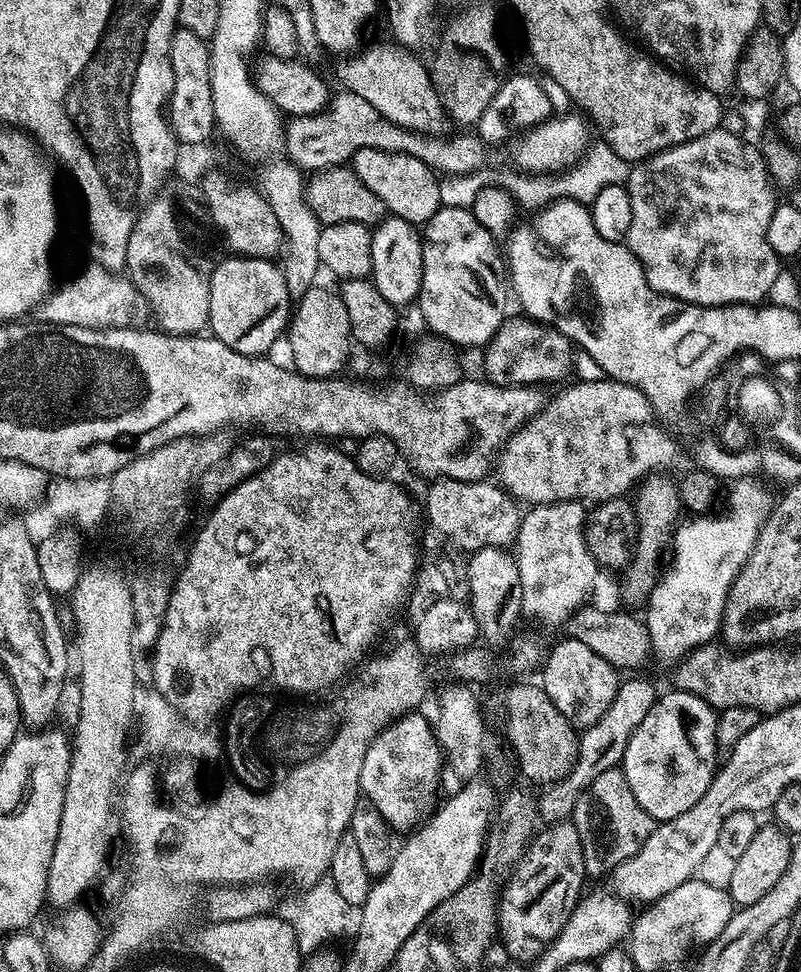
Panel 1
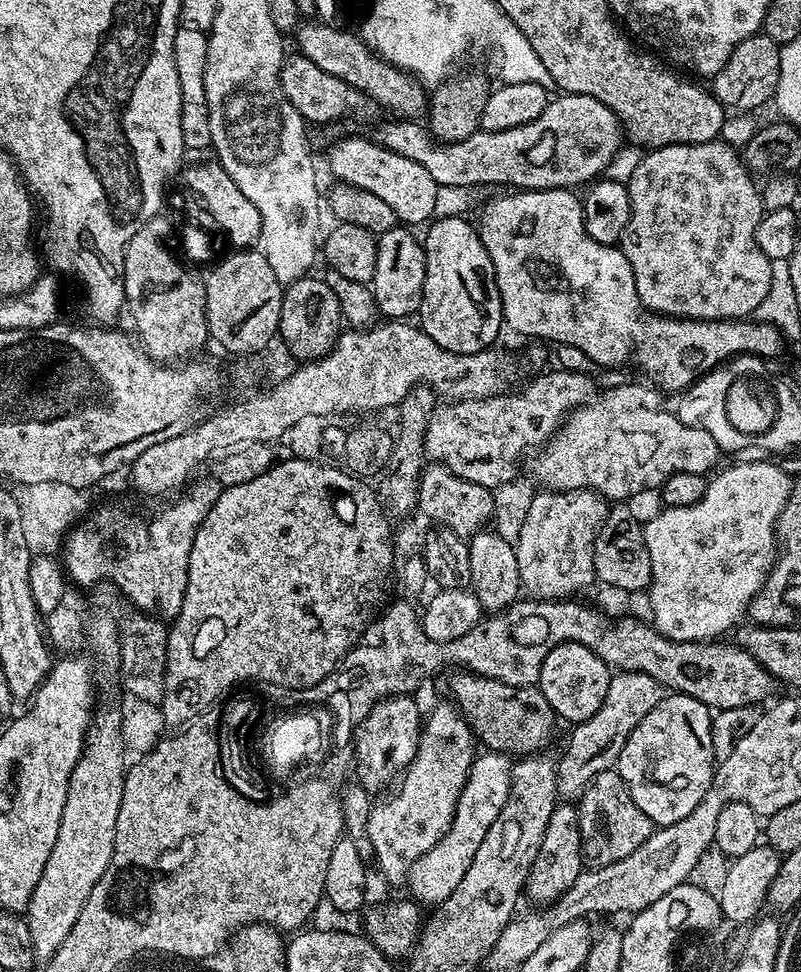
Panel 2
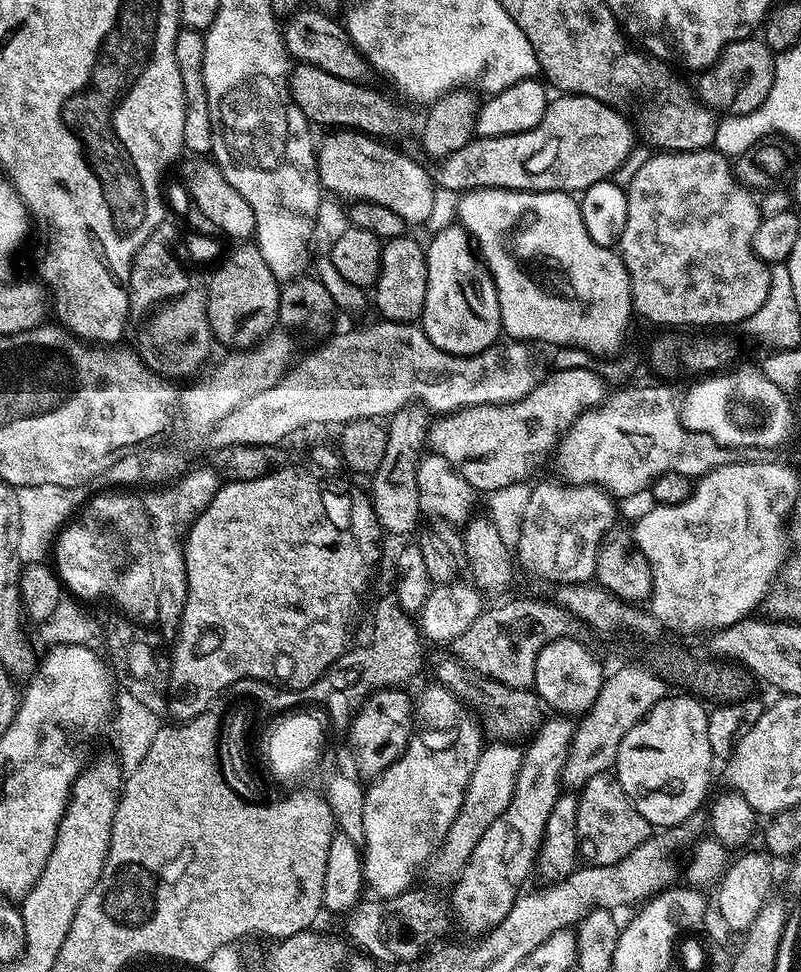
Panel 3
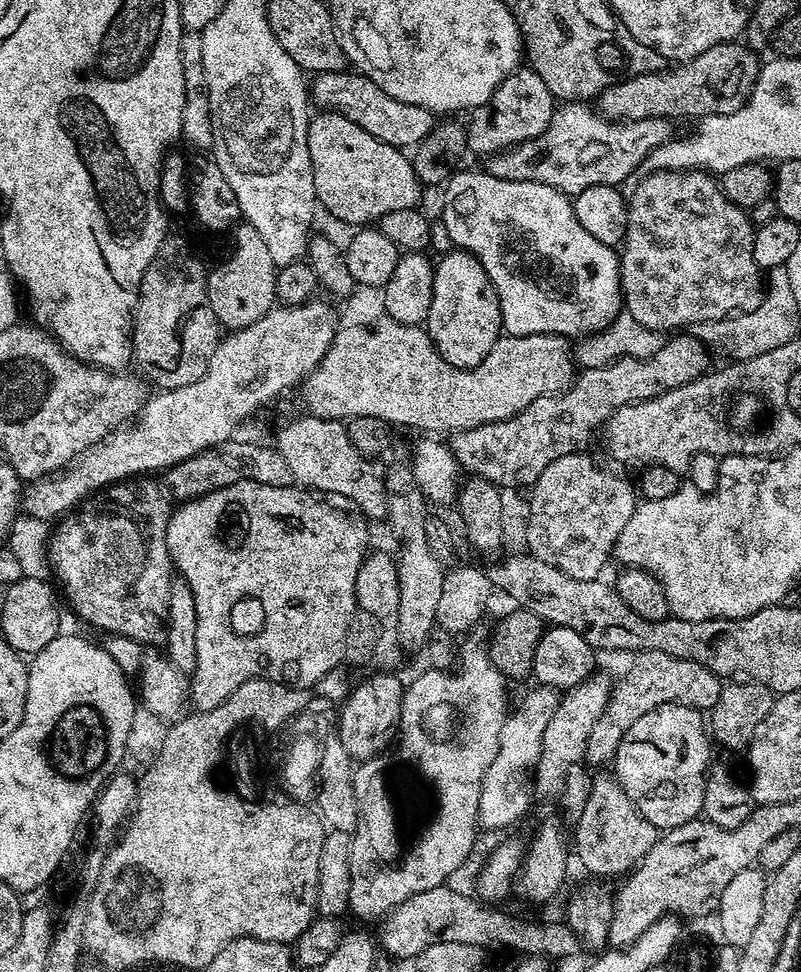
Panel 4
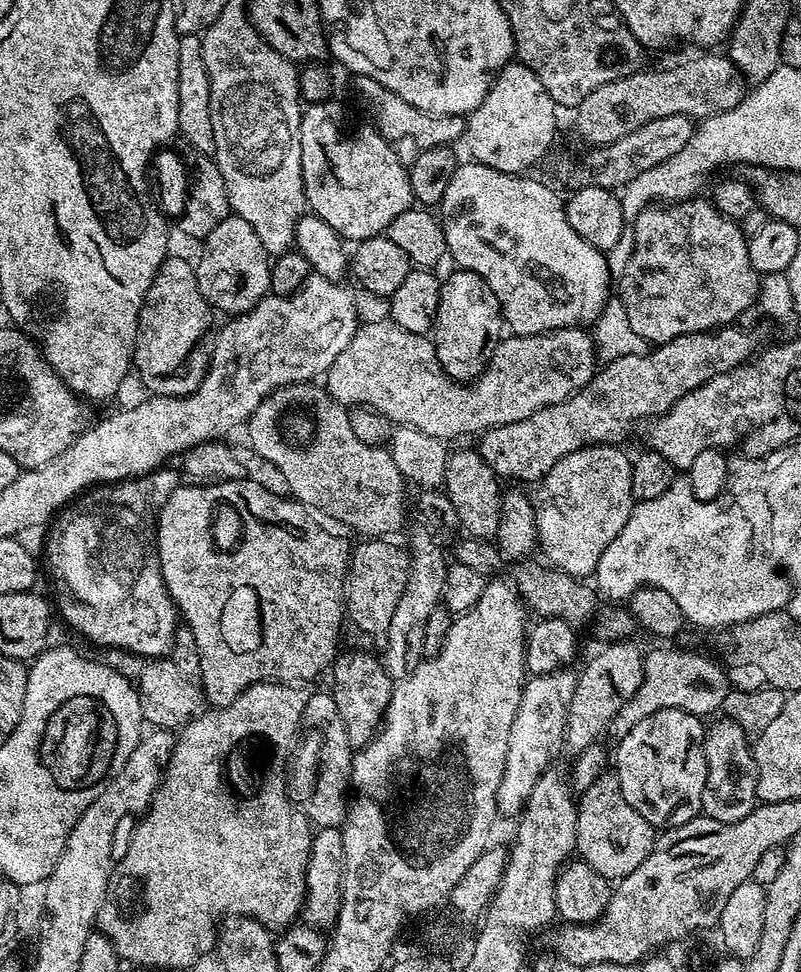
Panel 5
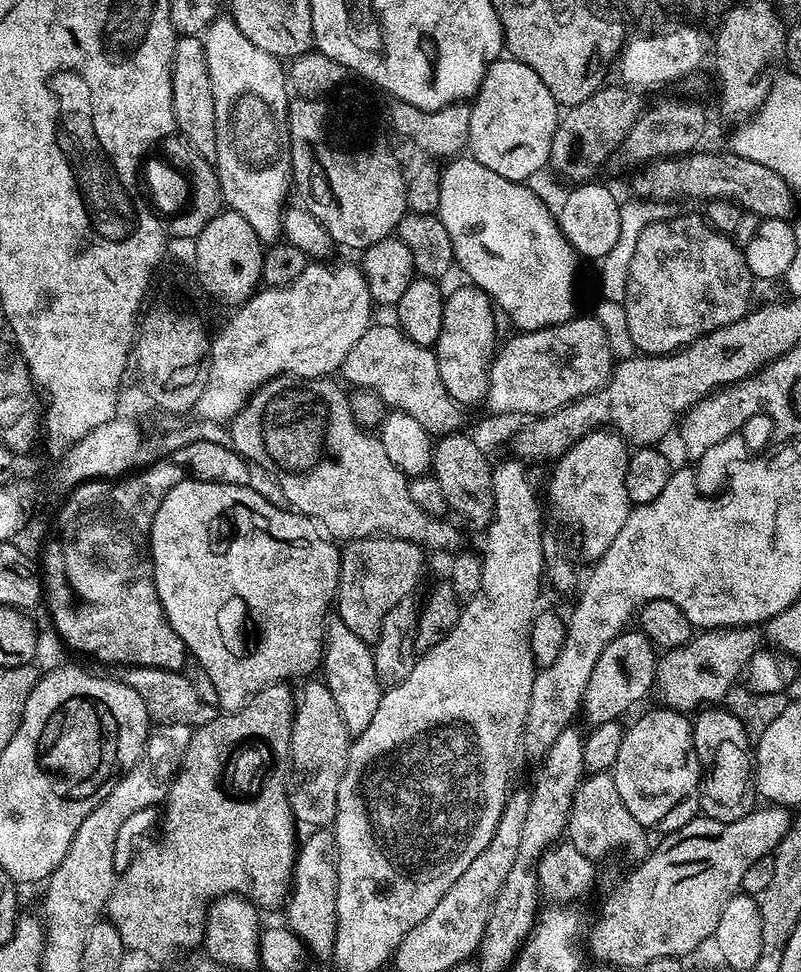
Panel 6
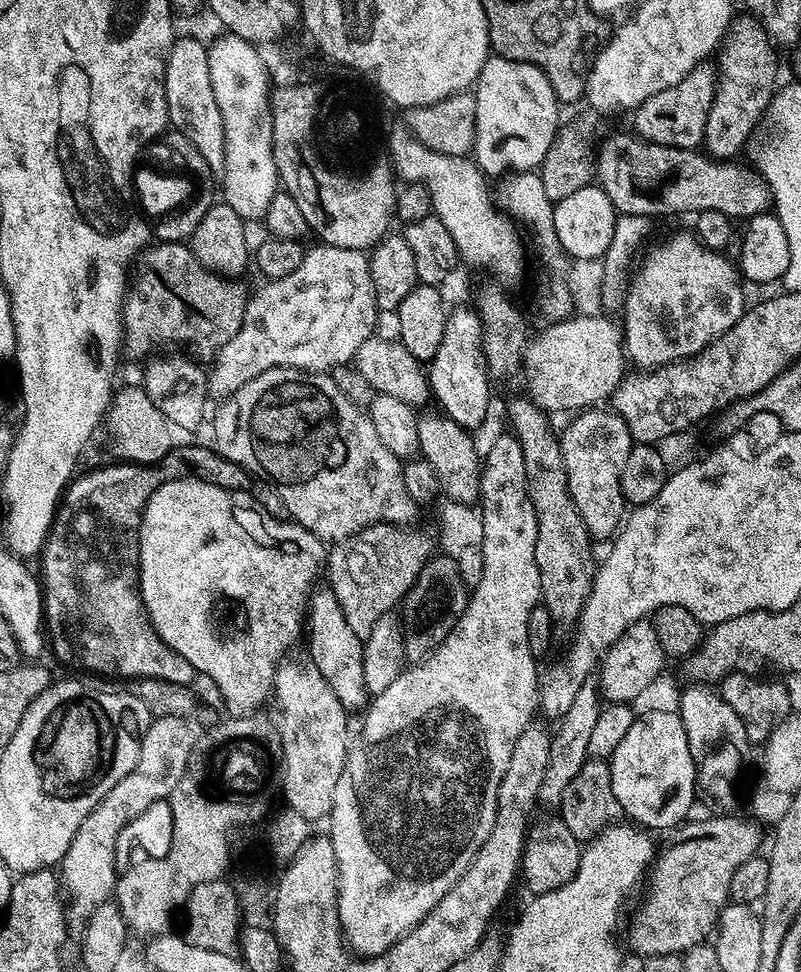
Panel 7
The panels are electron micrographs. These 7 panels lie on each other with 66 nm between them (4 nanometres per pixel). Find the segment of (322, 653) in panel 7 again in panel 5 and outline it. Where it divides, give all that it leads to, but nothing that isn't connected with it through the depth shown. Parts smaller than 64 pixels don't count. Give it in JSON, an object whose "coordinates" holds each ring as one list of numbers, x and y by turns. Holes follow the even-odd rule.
{"coordinates":[[341,651,330,665,332,672,332,685,330,691,334,702,338,706,338,714,342,718,342,726,346,726,346,738,352,743,353,749,359,750,364,745,372,741,376,735,384,718,384,711,388,708,388,703,392,697,394,682,389,678,388,671,385,670,383,663,376,660,368,652,344,652]]}

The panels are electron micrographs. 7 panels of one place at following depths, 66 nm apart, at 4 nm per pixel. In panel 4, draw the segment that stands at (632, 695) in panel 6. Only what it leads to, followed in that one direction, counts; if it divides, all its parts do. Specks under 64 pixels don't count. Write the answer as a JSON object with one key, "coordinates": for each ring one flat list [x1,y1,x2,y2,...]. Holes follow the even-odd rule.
{"coordinates":[[593,671,581,684,567,689,560,696,558,710,554,710,554,718,550,718,546,734,542,734,542,751,534,769,535,791,537,788,540,792,555,793,564,783,566,774,584,760,586,738,590,738,594,730,594,722,602,718,602,710,606,710,614,683,613,677,600,671]]}

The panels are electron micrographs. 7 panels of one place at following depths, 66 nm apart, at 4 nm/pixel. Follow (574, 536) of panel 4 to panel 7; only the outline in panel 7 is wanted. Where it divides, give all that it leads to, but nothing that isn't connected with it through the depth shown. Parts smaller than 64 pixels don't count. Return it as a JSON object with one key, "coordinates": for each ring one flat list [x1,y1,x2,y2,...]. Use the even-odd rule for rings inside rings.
{"coordinates":[[596,406,573,415,568,429,560,436,570,498,578,514,582,514,582,522,586,522,589,536,597,541,615,537,625,519,626,501,620,479,622,466,634,443,624,419,614,410,604,410]]}

